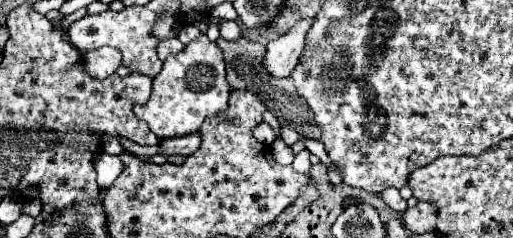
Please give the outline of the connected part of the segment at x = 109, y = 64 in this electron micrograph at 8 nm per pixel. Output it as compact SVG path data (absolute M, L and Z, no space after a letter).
M99 48L85 54L85 70L93 78L105 78L117 72L121 66L121 52L115 48Z

